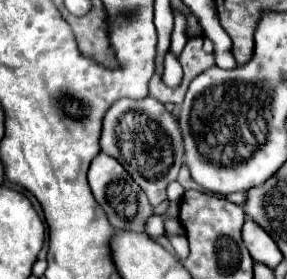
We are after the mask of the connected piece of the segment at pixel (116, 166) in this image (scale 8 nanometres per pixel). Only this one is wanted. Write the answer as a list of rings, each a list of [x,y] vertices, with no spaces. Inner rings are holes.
[[[99,152],[91,166],[89,166],[89,186],[91,192],[97,200],[97,204],[103,208],[103,212],[107,214],[109,222],[119,228],[119,230],[135,230],[141,232],[145,226],[145,220],[153,214],[153,206],[149,204],[145,192],[133,182],[133,178],[129,174],[125,174],[125,168],[111,156],[107,156],[105,152]]]

